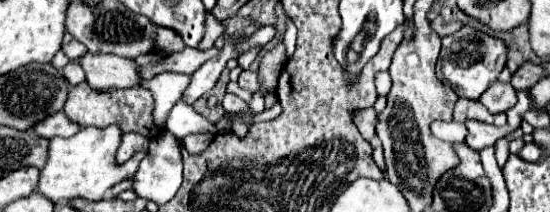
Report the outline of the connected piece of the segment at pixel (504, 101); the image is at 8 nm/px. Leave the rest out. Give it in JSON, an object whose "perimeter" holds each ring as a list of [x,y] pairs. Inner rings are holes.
{"perimeter":[[[495,80],[495,82],[481,94],[479,102],[481,102],[493,116],[495,116],[495,114],[501,114],[501,112],[507,112],[507,110],[513,108],[513,104],[515,104],[513,86]]]}

